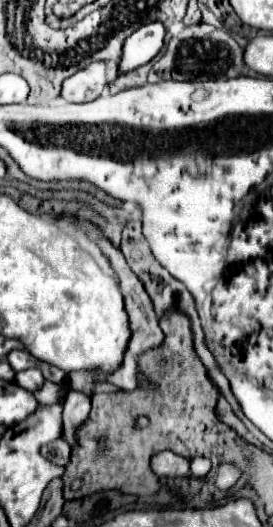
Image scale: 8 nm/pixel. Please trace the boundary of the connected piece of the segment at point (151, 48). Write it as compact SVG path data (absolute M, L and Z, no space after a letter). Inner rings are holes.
M146 24L142 28L138 28L124 42L122 56L116 66L116 76L128 74L128 72L140 68L142 64L150 62L160 52L162 42L164 42L164 34L166 34L166 30L162 28L162 24Z

